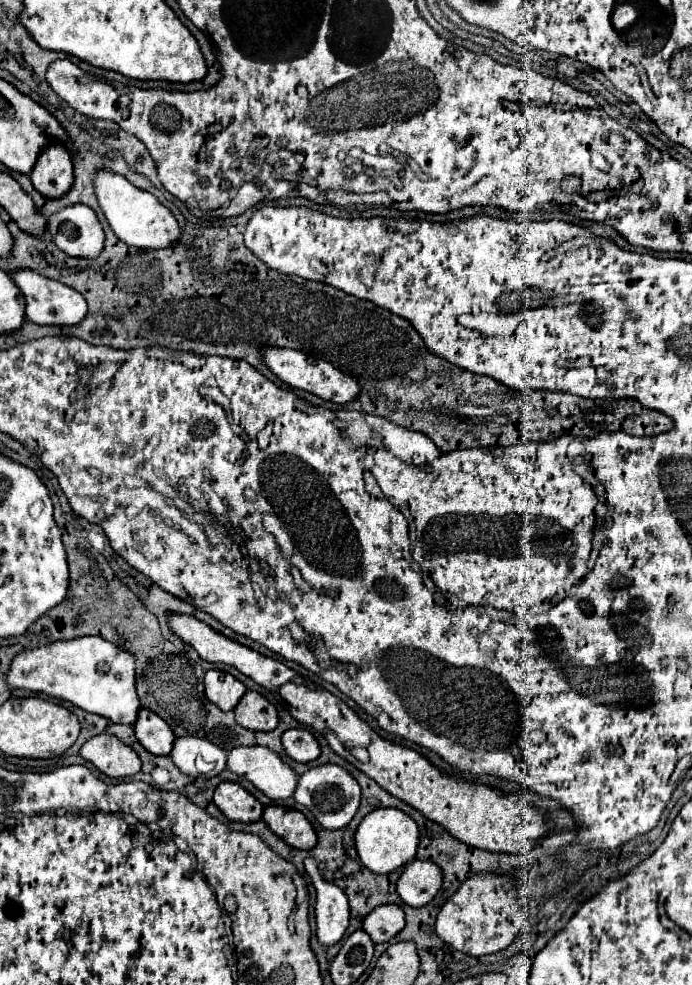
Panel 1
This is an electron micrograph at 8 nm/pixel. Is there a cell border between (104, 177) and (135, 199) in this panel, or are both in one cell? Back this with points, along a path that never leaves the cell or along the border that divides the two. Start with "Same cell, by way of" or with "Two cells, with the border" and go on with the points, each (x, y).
Same cell, by way of (120, 189)

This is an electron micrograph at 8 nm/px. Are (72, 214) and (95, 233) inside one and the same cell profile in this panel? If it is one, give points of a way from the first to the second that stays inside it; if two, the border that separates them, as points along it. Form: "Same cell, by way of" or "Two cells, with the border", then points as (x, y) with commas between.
Same cell, by way of (85, 221)

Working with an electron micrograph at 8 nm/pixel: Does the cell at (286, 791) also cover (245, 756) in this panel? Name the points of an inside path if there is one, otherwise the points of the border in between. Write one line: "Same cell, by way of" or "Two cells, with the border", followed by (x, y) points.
Same cell, by way of (266, 769)

